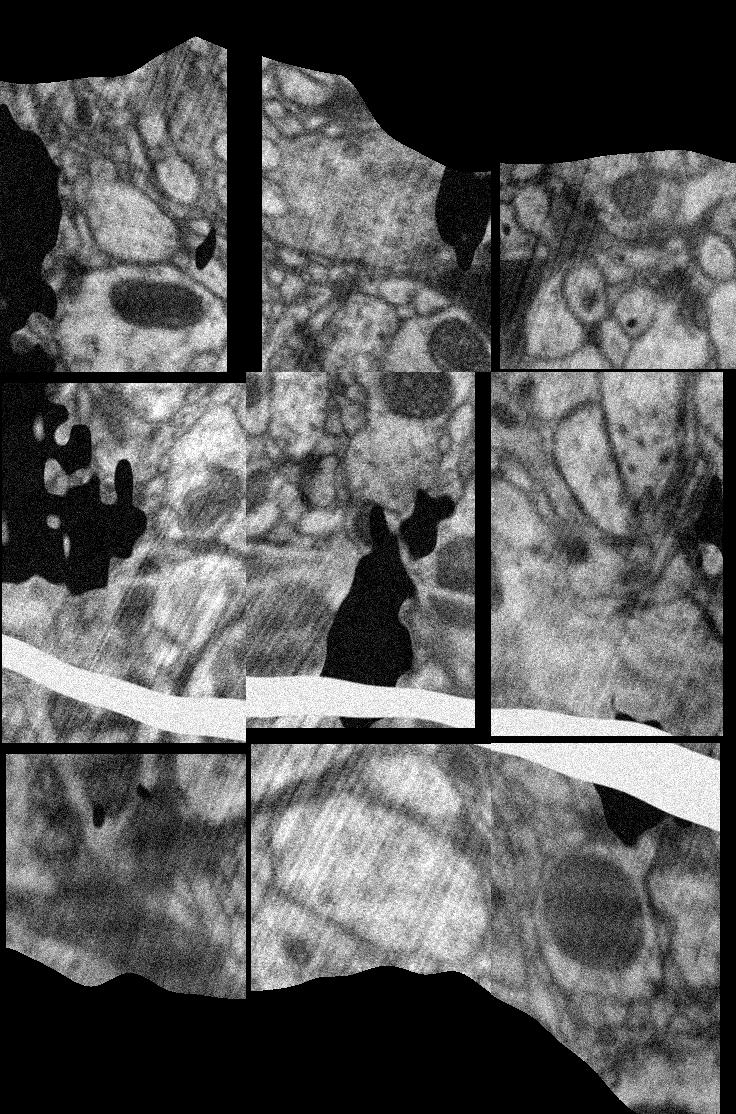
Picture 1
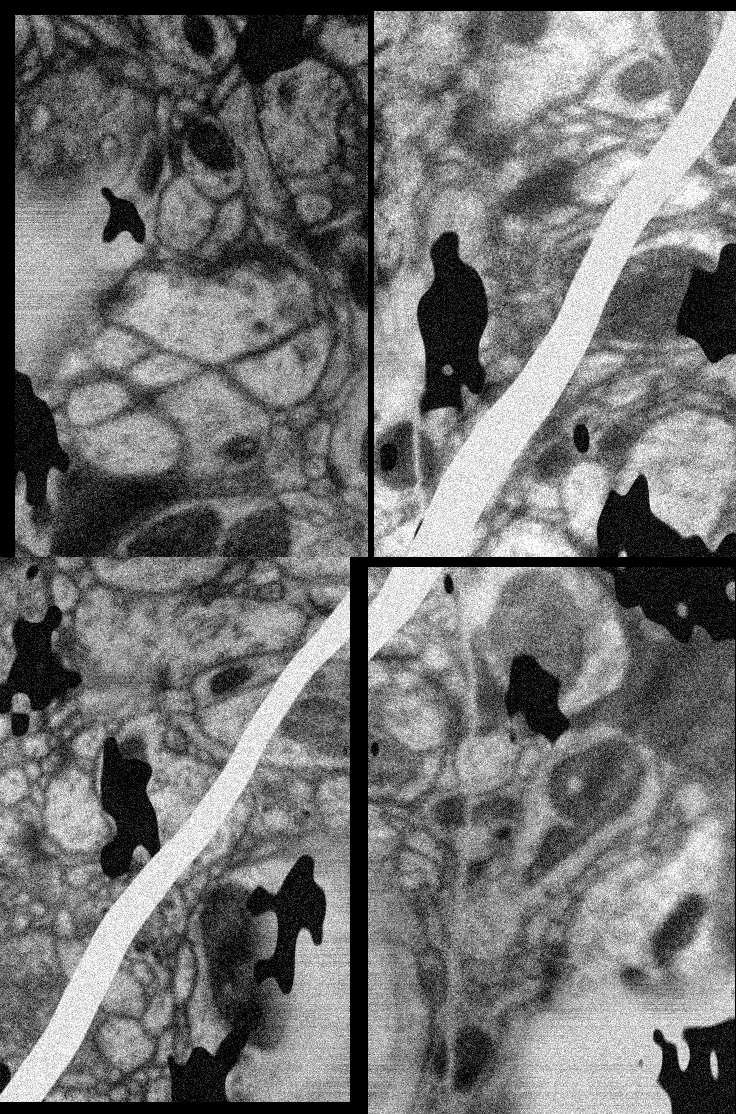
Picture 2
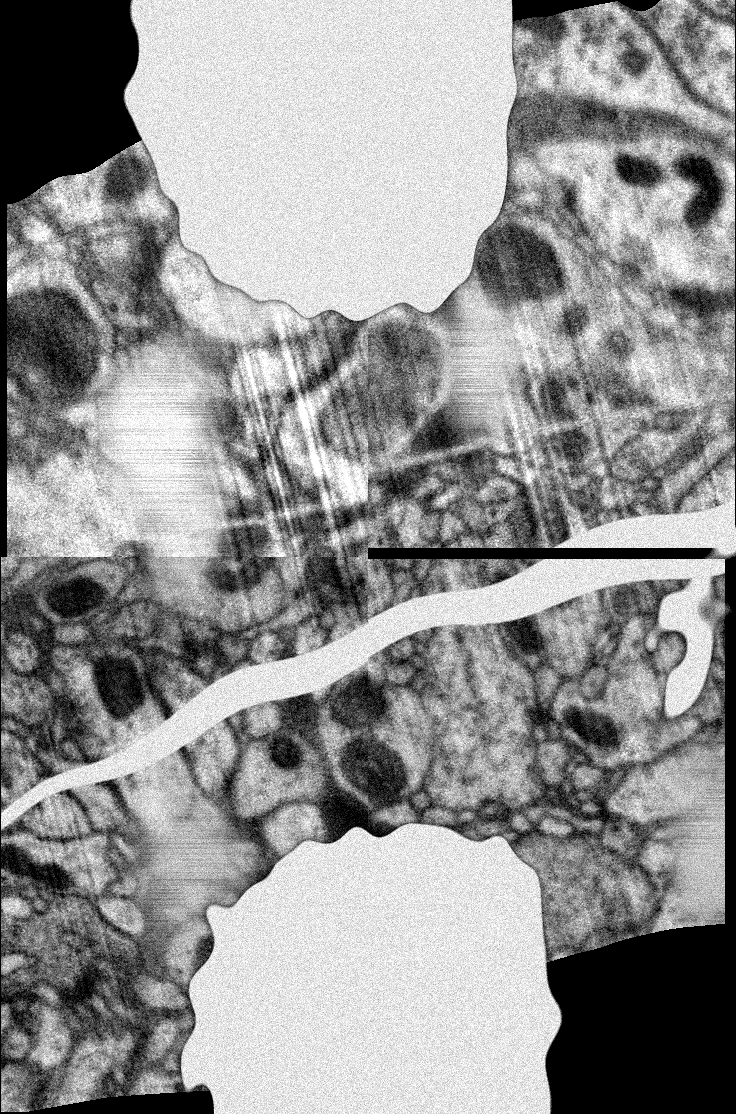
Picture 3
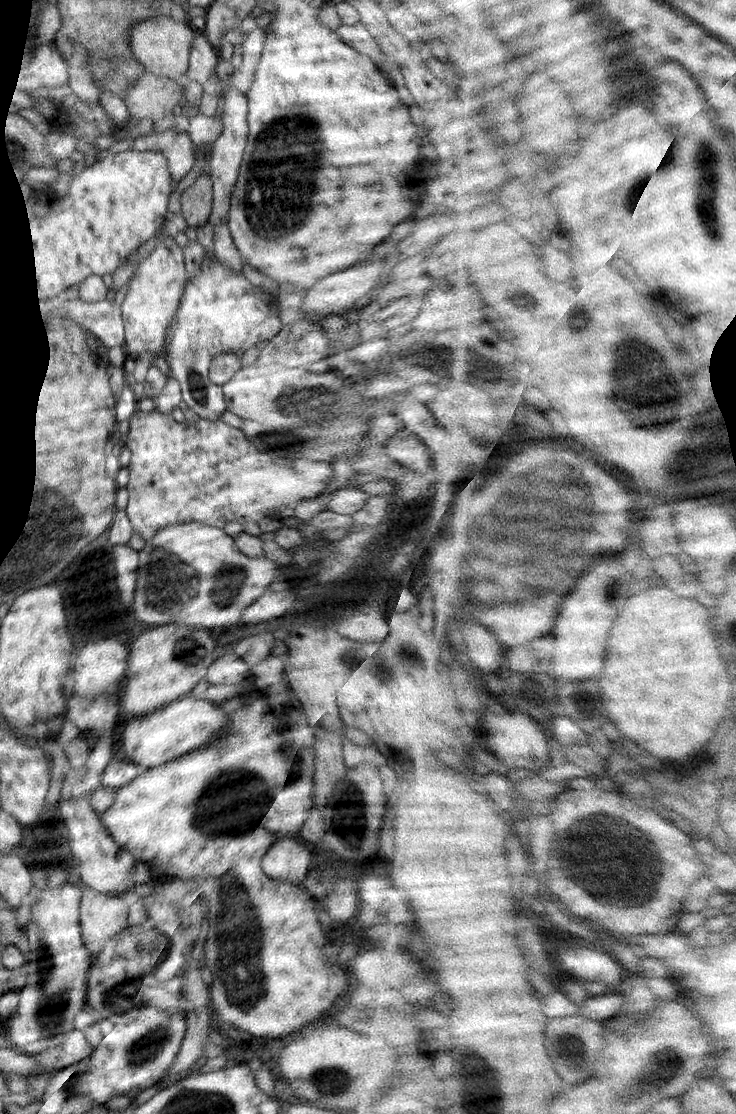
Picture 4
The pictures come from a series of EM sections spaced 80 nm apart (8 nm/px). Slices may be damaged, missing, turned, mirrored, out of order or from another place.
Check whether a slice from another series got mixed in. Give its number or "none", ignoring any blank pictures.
none

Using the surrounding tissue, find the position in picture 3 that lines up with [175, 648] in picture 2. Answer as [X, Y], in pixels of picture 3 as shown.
[493, 703]

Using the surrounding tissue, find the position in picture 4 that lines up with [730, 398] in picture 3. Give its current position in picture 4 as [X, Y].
[459, 210]

